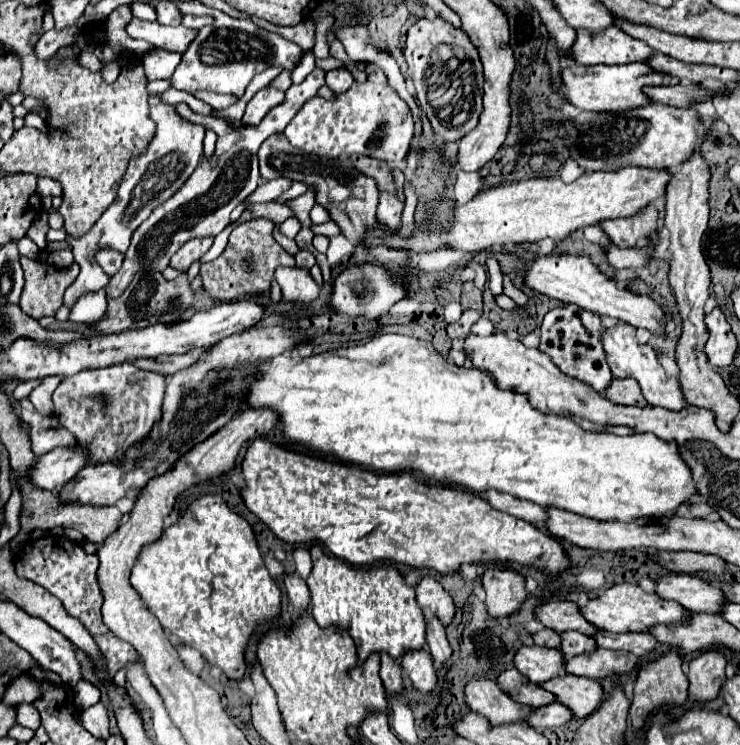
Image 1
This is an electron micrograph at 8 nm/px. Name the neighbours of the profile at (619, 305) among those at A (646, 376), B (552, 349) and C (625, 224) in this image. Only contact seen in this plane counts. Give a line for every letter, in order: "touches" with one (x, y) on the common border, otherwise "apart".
A: touches (628, 324)
B: touches (583, 308)
C: apart

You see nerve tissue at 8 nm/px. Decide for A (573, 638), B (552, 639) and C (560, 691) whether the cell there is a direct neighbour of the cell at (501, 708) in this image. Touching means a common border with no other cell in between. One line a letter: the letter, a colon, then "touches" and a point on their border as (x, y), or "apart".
A: apart
B: apart
C: apart

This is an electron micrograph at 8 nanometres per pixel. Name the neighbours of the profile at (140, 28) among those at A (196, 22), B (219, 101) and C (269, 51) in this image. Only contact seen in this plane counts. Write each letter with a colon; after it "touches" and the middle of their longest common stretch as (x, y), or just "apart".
A: touches (189, 27)
B: apart
C: touches (191, 42)

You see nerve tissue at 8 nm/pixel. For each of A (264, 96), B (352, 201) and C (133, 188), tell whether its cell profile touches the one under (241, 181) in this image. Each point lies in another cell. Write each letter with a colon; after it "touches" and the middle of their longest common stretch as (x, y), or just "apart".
A: touches (266, 113)
B: touches (257, 154)
C: touches (160, 204)

